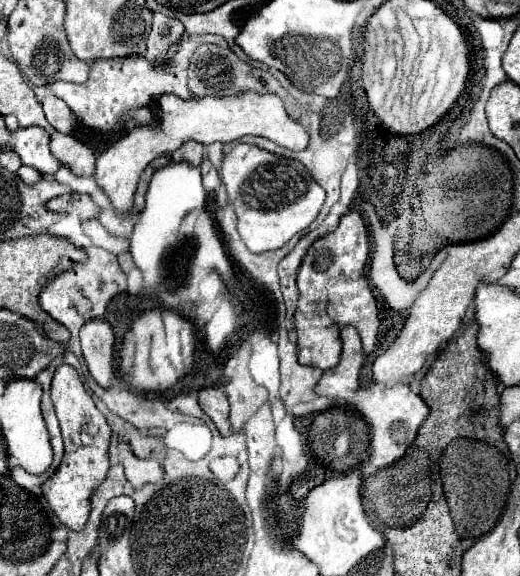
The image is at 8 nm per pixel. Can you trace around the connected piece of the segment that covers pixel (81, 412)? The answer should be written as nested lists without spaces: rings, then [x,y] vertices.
[[[71,365],[57,367],[53,381],[51,381],[51,401],[55,407],[57,421],[59,421],[65,455],[57,471],[41,485],[43,497],[47,499],[55,517],[65,527],[69,527],[71,531],[79,531],[83,529],[89,517],[89,497],[93,489],[107,475],[107,467],[109,467],[107,445],[111,439],[111,427],[107,425],[105,417],[97,411],[91,395],[85,391],[77,371]]]

